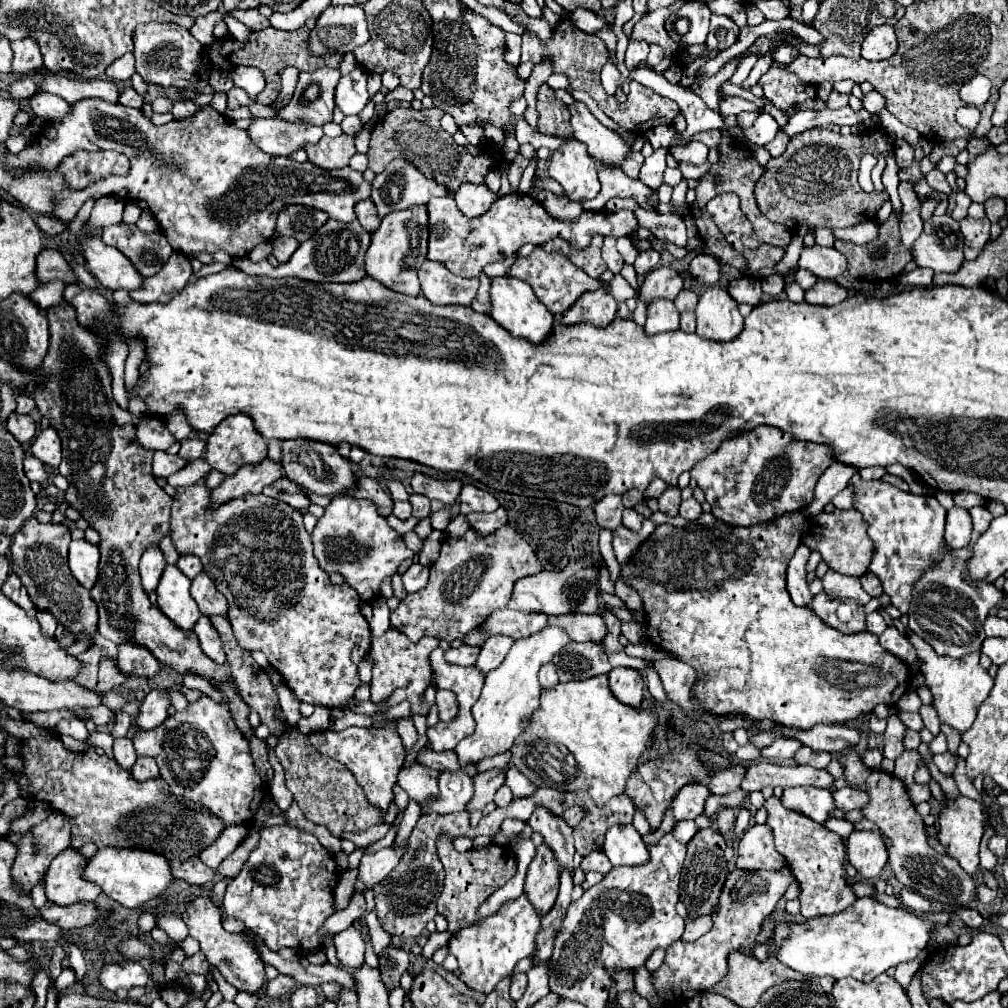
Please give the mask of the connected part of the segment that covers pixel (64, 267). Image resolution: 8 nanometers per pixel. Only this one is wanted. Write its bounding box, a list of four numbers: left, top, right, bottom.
[36,248,78,284]

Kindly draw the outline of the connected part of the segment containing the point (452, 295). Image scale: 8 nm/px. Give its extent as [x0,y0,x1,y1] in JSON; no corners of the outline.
[418,260,478,306]

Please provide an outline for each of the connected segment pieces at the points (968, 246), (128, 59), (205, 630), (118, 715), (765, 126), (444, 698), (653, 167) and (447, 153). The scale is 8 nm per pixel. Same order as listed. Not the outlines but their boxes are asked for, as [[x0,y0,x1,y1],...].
[[958,216,990,260],[106,54,134,82],[194,616,226,664],[112,710,132,738],[744,112,780,146],[436,690,458,722],[638,148,668,190],[368,108,502,192]]

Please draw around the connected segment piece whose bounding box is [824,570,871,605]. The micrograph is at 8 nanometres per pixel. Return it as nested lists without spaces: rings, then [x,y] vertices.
[[[828,570],[824,576],[824,590],[830,598],[840,598],[840,600],[850,598],[861,605],[866,605],[871,600],[871,596],[860,586],[858,578],[842,576],[832,570]]]

